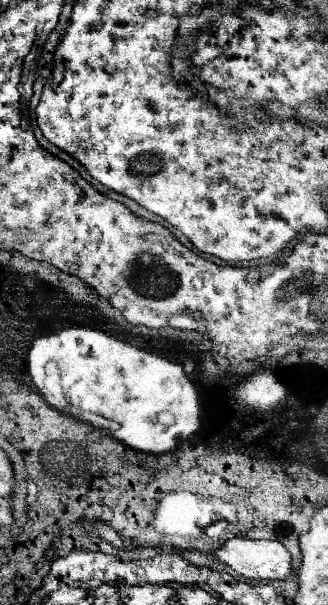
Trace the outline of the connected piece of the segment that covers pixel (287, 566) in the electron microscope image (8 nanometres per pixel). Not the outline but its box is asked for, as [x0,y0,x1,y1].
[214,538,292,580]

